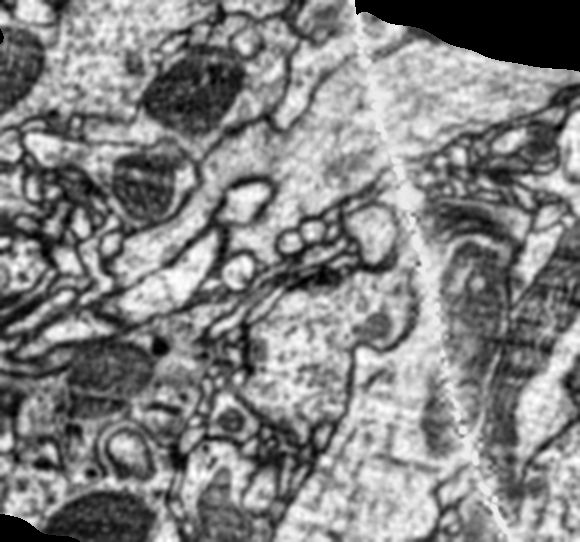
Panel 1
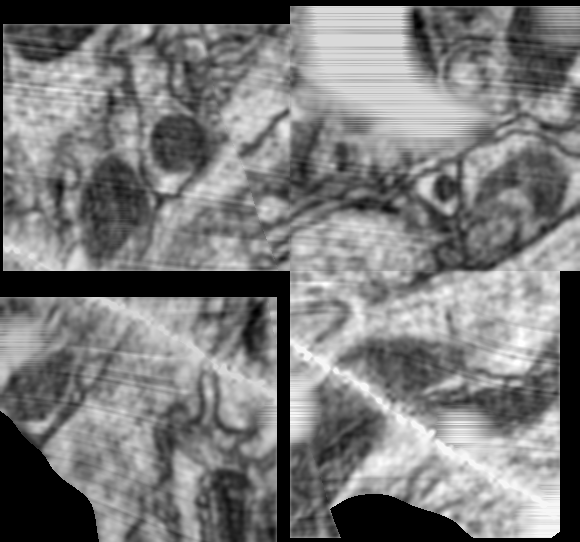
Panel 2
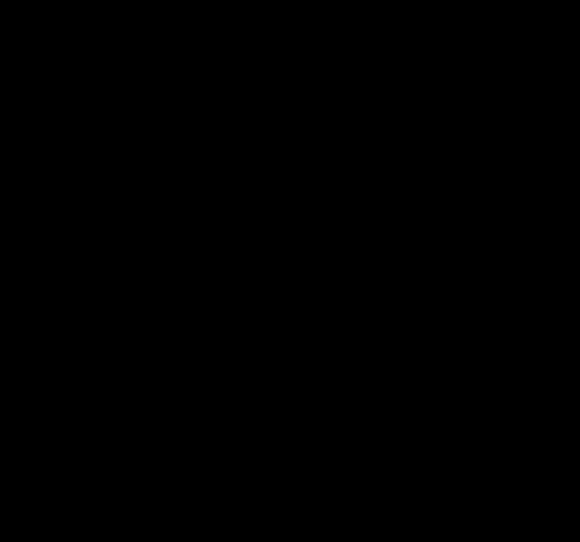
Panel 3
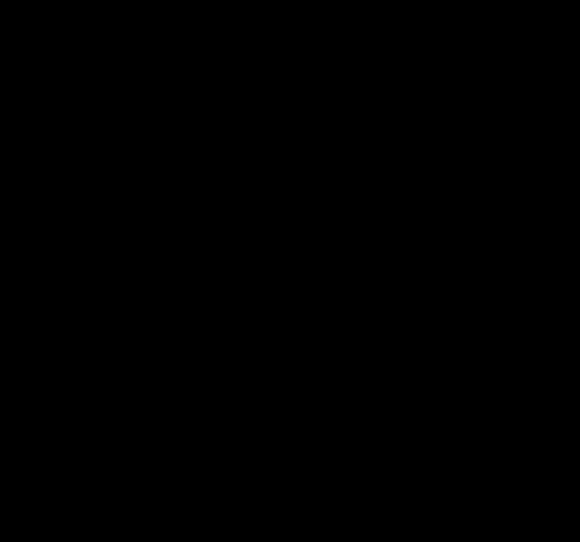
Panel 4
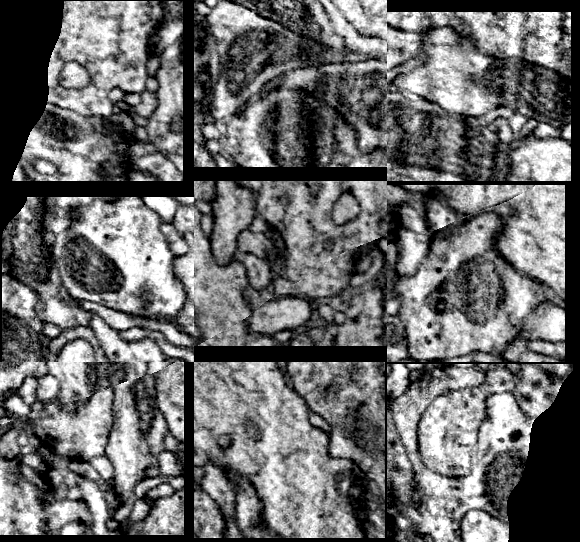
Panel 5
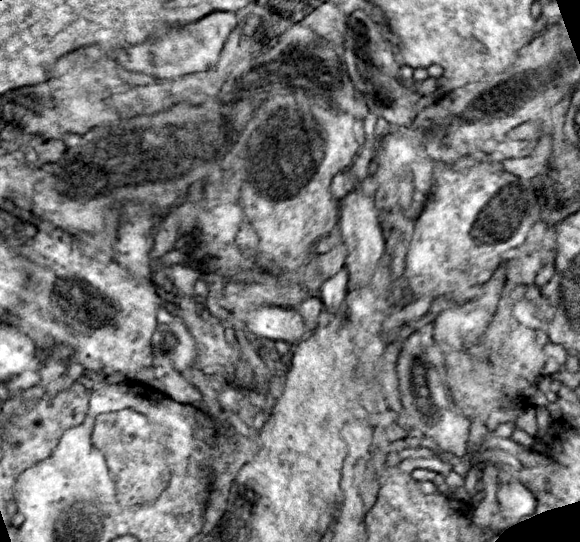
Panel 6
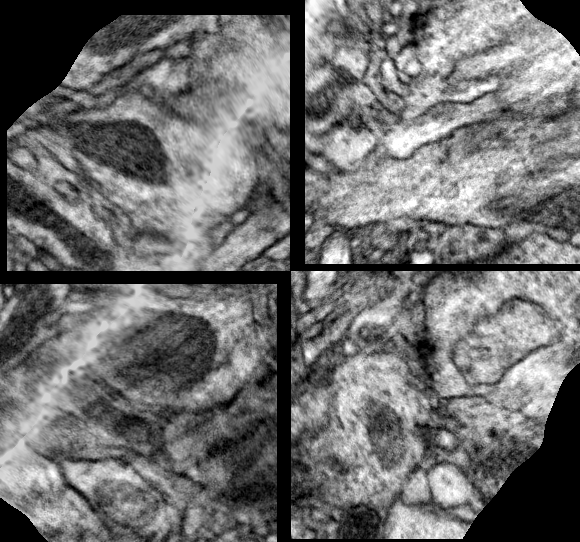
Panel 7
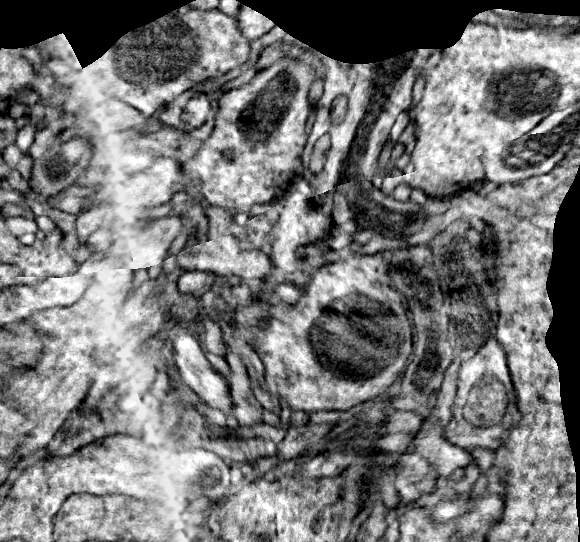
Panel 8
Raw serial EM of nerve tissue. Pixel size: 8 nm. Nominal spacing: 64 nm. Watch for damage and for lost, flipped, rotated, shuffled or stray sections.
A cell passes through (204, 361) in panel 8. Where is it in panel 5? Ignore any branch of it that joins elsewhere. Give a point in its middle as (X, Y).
(288, 314)

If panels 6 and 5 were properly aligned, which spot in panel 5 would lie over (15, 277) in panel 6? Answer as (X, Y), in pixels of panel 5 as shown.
(528, 251)

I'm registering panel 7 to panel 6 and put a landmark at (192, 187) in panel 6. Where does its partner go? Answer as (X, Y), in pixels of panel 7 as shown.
(236, 412)

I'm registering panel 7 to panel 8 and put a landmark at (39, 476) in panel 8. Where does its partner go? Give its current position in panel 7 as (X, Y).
(528, 250)

